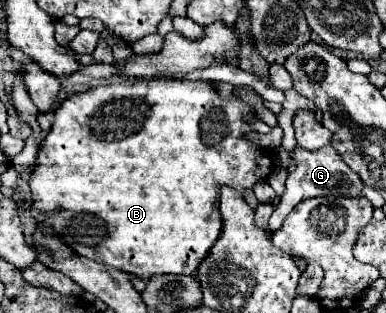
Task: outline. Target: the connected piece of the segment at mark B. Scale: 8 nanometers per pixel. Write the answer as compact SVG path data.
M159 78L153 82L117 82L117 84L105 84L97 88L89 88L85 92L77 92L71 98L67 98L57 110L55 110L55 122L49 130L49 134L43 140L43 148L37 156L37 166L31 174L31 192L33 192L33 218L37 222L45 220L45 224L53 226L57 234L63 236L63 240L79 254L89 260L99 260L103 264L109 264L111 268L135 274L139 278L151 278L155 274L193 274L197 266L203 262L203 258L209 254L211 246L217 242L217 238L223 232L223 218L219 212L219 188L231 186L241 196L245 196L257 182L267 182L267 178L277 168L275 154L263 150L261 146L253 144L245 138L245 134L253 134L253 126L249 124L249 118L257 116L257 110L249 106L237 92L231 98L223 98L217 92L217 86L207 80L173 80L173 78Z

